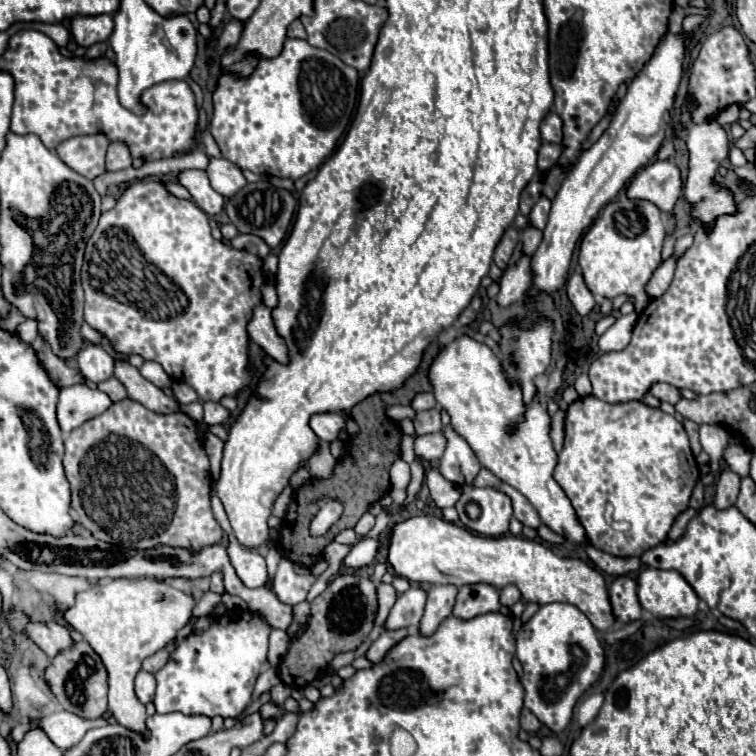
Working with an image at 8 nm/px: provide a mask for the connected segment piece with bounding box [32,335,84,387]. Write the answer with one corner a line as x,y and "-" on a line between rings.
42,335
36,337
36,341
32,343
38,359
42,361
42,365
48,369
50,377
56,381
58,387
68,387
68,385
74,385
74,383
80,383
84,381
82,373
80,371
74,371
70,369
66,363
62,363
60,357
54,355
54,351
50,349
50,345
46,345
46,339

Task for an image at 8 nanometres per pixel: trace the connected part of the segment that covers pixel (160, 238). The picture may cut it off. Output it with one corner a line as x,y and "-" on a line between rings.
138,183
138,185
132,185
132,187
128,187
124,191
122,199
116,203
114,209
110,209
108,213
102,213
96,231
90,237
88,245
86,245
84,267
82,267
84,321
92,329
96,329
102,337
106,337
112,343
112,349
118,355
124,355
124,357
140,355
144,361
156,361
156,363
160,363
164,367
164,371
170,377
190,385
198,393
198,401
200,403
206,403
206,401
220,403
222,397
236,397
240,391
248,389
250,383
252,383
254,371
248,371
250,369
250,353
248,353
246,325
250,323
250,313
254,313
254,309
262,303
262,285
264,285
264,273
262,273
262,259
258,255
246,253
244,249
234,249
226,241
216,241
210,235
208,215
202,209
198,209
192,201
184,201
184,199
178,199
178,197
170,195
162,187
162,183

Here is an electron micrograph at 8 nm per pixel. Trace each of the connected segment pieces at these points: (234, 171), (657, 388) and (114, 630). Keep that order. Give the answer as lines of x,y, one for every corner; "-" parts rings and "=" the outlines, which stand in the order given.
210,159
206,173
212,189
224,195
226,199
234,197
234,193
238,193
246,185
242,171
236,165
232,165
228,159
=
656,383
656,385
650,389
650,393
652,393
654,397
658,397
660,401
668,401
668,403
672,403
672,405
676,405
676,403
682,399
680,389
676,389
676,387
668,385
668,383
=
112,579
106,585
94,583
90,589
76,593
76,601
72,607
64,611
64,621
82,633
84,641
100,655
106,671
108,671
108,711
120,723
122,727
140,733
142,737
150,737
150,731
146,729
146,707
138,701
134,695
134,677
142,667
142,661
156,651
164,649
176,633
186,625
194,609
194,597
172,587
166,579

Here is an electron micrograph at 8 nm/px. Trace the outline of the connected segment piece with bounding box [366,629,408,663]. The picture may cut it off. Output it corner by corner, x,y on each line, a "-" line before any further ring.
386,629
386,631
382,631
380,633
380,637
370,645
370,649
366,651
366,659
368,661
372,661
372,663
380,663
382,659
384,659
384,655
386,655
386,651
392,647
392,645
396,645
402,637
406,637
408,635
408,629
394,629
394,631
390,631
390,629

